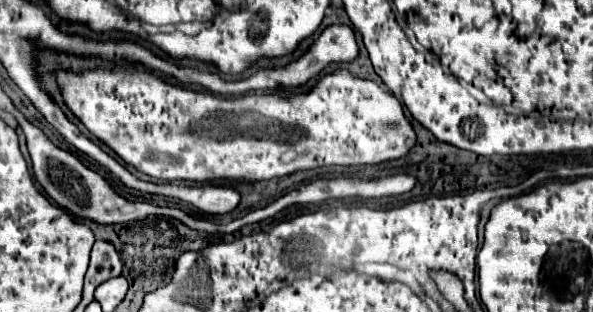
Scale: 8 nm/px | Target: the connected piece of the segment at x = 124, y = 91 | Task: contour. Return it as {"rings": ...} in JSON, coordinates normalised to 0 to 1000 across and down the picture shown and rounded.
{"rings":[[[105,215],[105,221],[91,221],[88,228],[98,279],[101,279],[101,304],[108,317],[108,337],[142,394],[142,407],[175,465],[182,465],[212,529],[229,535],[233,548],[239,548],[243,561],[263,574],[263,580],[384,580],[391,593],[401,587],[432,587],[432,580],[449,580],[449,574],[462,574],[462,567],[479,567],[479,561],[492,561],[499,548],[519,548],[519,542],[533,542],[533,535],[560,535],[560,529],[577,529],[577,535],[590,535],[590,529],[641,529],[651,516],[664,516],[675,510],[681,497],[688,497],[688,484],[702,465],[702,426],[698,407],[691,401],[691,388],[681,369],[681,349],[675,337],[671,317],[664,317],[661,298],[648,292],[634,260],[617,260],[607,247],[597,247],[587,221],[570,221],[550,247],[543,247],[523,292],[506,298],[506,304],[489,304],[489,311],[476,311],[476,304],[401,304],[401,311],[368,311],[354,292],[324,292],[314,285],[307,272],[290,272],[277,253],[270,253],[266,240],[260,240],[256,228],[243,228],[243,221],[206,221],[206,215],[189,215],[189,221],[118,221],[118,215]]]}

